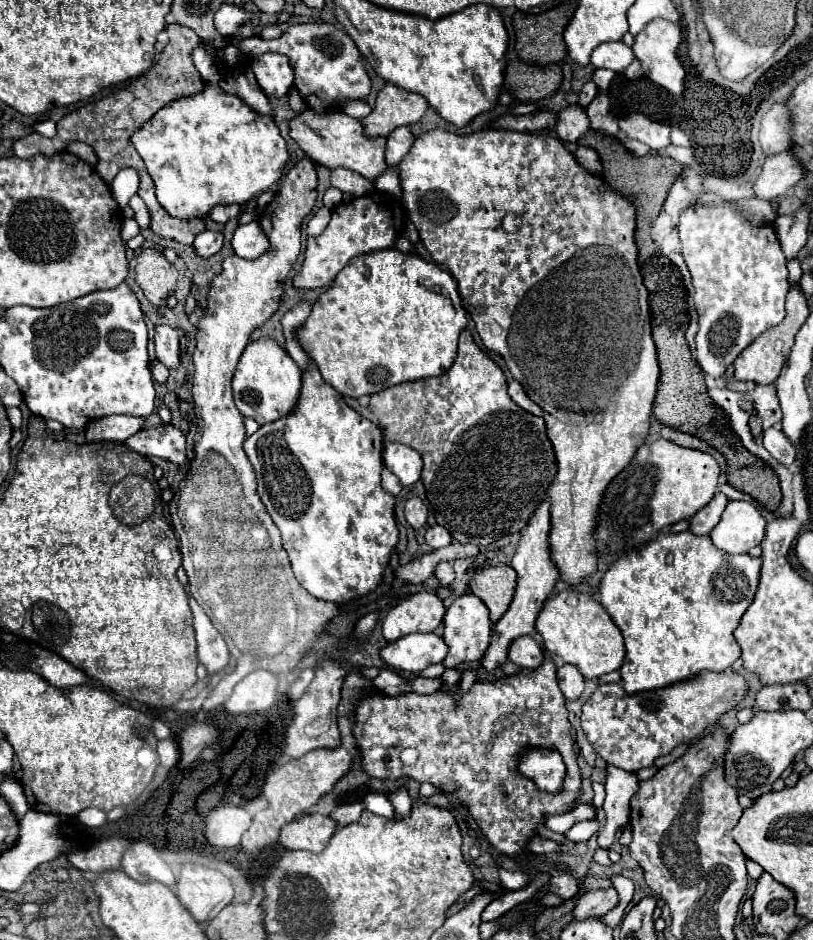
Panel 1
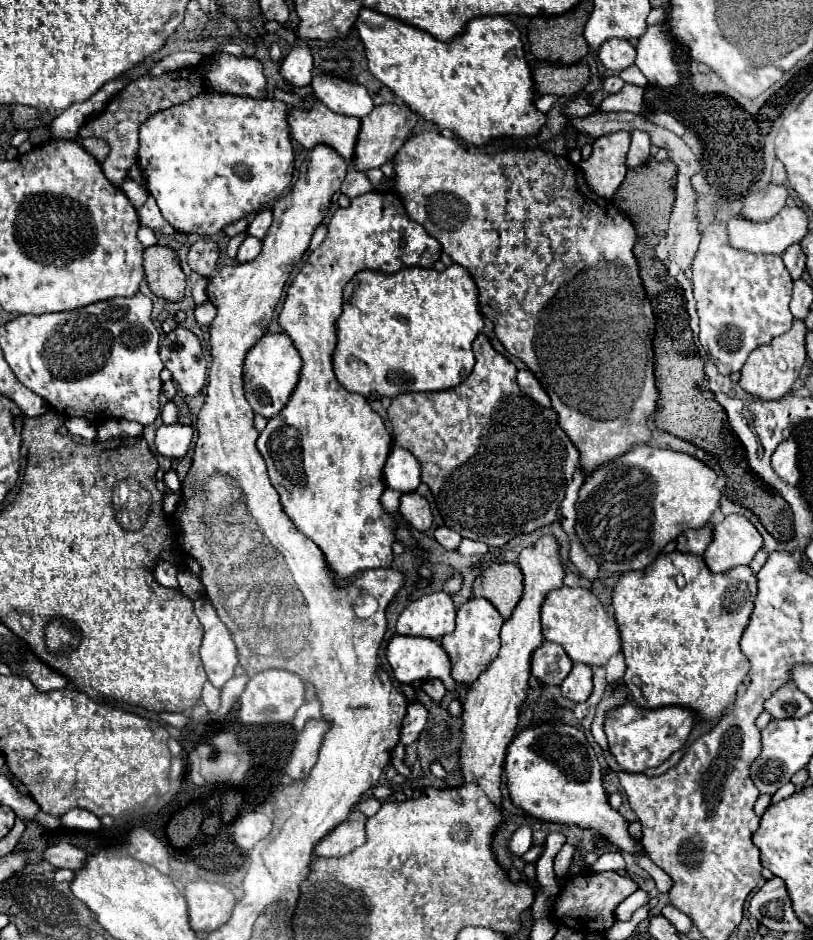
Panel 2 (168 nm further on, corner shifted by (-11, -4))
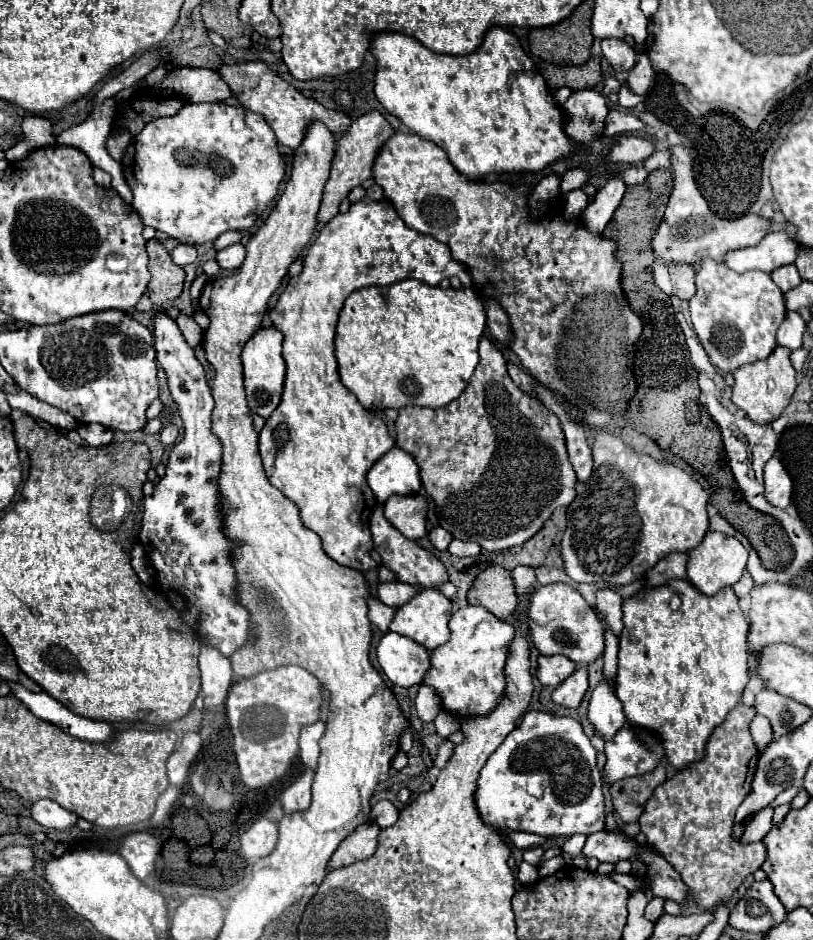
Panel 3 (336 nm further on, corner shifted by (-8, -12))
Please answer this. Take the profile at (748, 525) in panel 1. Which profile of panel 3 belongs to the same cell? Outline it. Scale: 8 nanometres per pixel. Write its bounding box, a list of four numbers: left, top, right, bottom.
[687,531,749,595]

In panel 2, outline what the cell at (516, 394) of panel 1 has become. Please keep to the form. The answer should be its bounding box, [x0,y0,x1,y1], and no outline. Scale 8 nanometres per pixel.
[518,369,550,407]

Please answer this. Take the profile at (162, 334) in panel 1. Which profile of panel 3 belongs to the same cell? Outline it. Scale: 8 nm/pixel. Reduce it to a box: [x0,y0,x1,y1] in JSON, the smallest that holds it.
[139,311,249,657]

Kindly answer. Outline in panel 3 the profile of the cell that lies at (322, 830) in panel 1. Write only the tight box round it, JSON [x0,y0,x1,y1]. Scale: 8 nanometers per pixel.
[327,821,379,869]

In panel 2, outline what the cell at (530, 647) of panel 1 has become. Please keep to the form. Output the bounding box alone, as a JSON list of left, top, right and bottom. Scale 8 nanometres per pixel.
[532,641,572,685]

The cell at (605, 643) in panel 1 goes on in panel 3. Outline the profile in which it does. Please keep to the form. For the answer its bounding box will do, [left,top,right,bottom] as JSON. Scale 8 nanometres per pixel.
[529,583,603,665]

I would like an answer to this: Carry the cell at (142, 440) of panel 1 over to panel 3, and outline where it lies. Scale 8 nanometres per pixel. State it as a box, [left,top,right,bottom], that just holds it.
[159,423,179,447]

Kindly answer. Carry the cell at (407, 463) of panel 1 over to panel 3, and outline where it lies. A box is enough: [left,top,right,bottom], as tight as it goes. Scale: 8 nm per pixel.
[367,447,421,503]

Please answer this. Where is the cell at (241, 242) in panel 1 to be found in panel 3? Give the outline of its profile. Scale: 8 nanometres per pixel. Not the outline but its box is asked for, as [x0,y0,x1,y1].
[217,243,245,269]

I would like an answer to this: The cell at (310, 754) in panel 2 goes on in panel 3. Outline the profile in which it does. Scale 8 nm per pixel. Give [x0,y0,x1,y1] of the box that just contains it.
[281,767,315,813]

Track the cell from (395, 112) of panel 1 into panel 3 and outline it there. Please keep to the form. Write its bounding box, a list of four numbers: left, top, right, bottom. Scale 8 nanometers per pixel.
[319,111,395,223]

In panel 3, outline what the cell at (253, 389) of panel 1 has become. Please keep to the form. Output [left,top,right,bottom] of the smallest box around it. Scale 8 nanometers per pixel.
[241,327,285,419]

